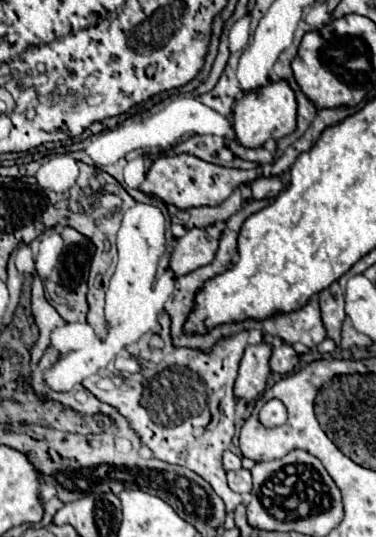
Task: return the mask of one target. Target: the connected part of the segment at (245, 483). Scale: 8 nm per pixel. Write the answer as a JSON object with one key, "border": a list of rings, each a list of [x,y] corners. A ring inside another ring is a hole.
{"border":[[[240,468],[236,472],[228,472],[228,486],[238,494],[250,494],[250,490],[252,490],[250,472],[244,468]]]}

